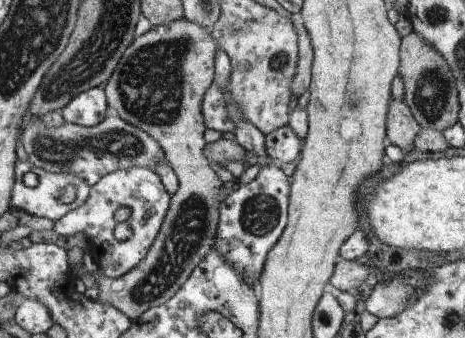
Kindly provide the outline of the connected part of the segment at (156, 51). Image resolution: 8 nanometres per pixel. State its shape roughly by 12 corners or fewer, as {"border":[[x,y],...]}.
{"border":[[184,17],[137,37],[104,90],[179,177],[145,260],[103,276],[130,321],[170,301],[221,220],[202,101],[218,45]]}

